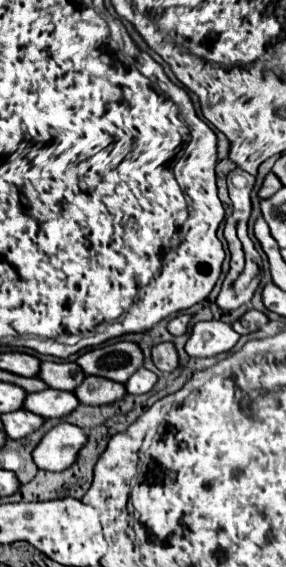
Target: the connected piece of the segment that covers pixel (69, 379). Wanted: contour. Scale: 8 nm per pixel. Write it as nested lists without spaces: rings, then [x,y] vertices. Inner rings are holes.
[[[40,362],[40,370],[38,370],[38,378],[44,380],[48,384],[48,388],[54,390],[74,390],[76,386],[82,384],[82,380],[86,378],[84,372],[80,370],[80,366],[76,362]]]

